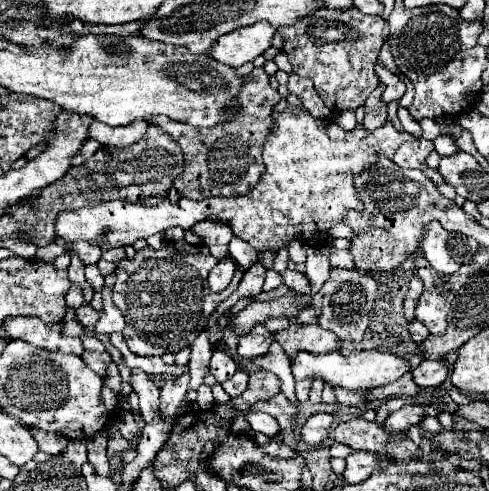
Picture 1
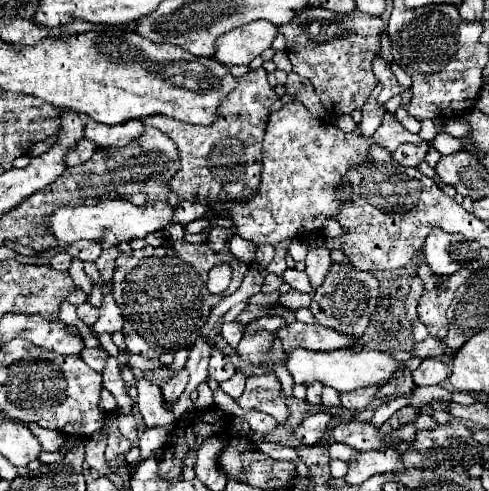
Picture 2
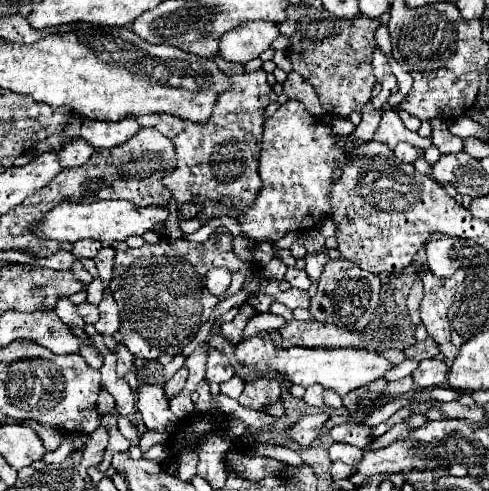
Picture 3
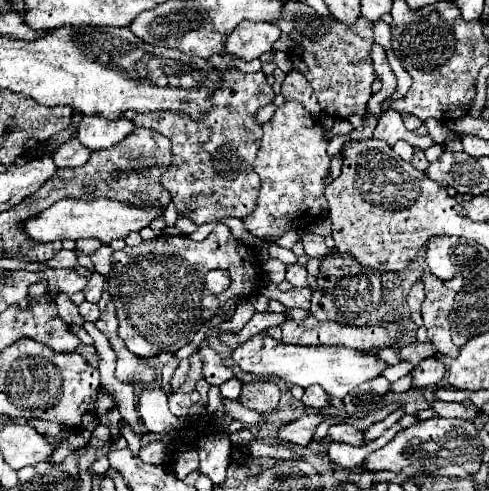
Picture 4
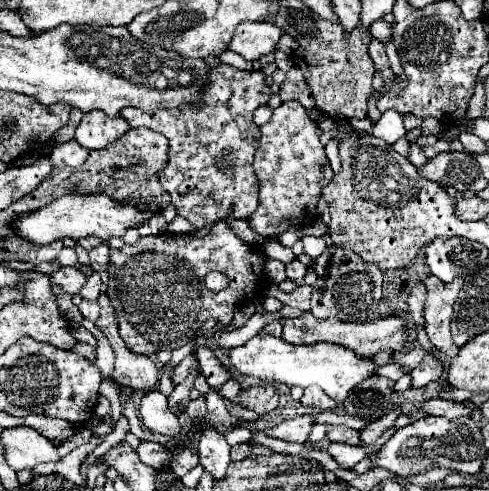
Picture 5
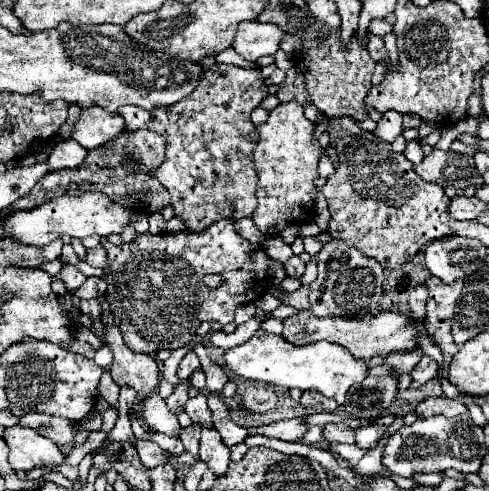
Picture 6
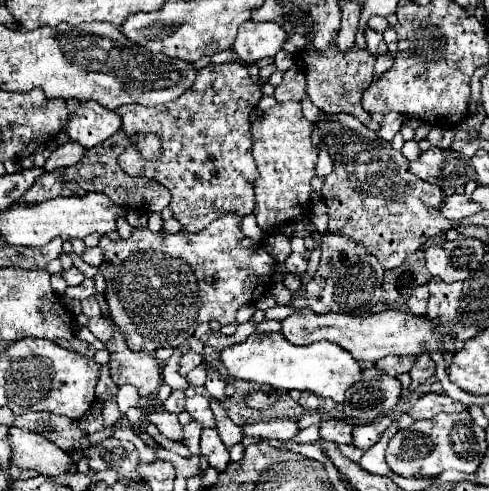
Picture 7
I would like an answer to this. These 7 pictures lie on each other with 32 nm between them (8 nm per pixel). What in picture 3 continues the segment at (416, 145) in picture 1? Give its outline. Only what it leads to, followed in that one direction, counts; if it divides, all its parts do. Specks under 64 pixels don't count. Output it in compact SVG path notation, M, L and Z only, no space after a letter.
M406 142L398 144L398 146L396 146L396 150L394 150L394 156L396 156L398 160L402 160L404 164L414 164L422 154L424 154L424 150L422 150L422 148L416 148L416 146L406 144Z

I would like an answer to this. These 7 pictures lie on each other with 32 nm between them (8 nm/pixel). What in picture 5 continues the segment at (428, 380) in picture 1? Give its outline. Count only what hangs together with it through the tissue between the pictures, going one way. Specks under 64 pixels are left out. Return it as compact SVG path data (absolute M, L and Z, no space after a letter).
M424 356L424 360L410 372L412 386L420 388L430 382L436 382L442 378L442 372L444 372L444 364L440 360L436 360L434 356Z

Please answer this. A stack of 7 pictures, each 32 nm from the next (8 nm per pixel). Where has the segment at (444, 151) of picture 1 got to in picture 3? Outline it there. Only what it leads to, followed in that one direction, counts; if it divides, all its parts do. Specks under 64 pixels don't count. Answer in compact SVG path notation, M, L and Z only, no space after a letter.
M433 118L430 120L430 124L432 127L432 142L442 154L450 154L450 152L464 150L464 142L462 142L462 138L450 134L445 121Z

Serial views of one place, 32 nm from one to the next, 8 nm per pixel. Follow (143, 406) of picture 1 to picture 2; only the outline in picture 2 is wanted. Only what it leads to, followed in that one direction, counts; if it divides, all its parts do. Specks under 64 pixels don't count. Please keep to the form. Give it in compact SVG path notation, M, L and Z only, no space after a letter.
M134 370L136 390L138 390L138 410L146 422L146 426L170 426L174 428L176 416L164 408L162 390L152 384L142 370Z

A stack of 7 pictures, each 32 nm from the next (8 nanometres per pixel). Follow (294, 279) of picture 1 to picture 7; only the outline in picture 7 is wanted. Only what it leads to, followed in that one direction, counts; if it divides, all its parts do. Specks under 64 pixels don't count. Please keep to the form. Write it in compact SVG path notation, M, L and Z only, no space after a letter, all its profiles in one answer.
M290 254L288 260L284 262L284 268L288 274L294 274L294 276L300 276L304 270L306 270L306 260L302 254Z

